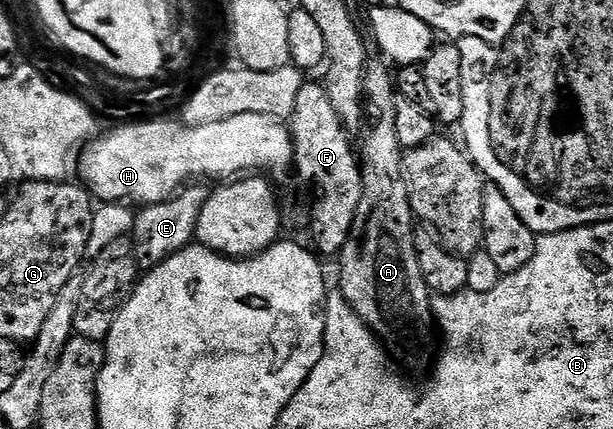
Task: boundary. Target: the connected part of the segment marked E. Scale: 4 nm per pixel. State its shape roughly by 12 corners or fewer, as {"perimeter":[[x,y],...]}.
{"perimeter":[[188,184],[143,206],[129,235],[140,271],[195,242],[209,193]]}

